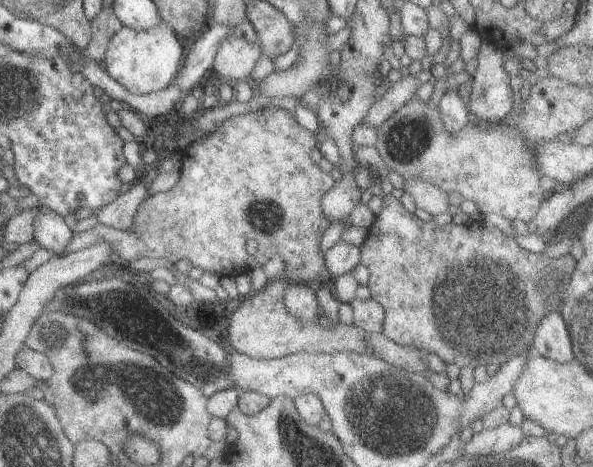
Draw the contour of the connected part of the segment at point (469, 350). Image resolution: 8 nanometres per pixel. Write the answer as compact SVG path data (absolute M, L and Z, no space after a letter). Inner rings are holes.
M391 194L382 197L381 211L375 216L371 226L368 227L368 233L365 241L358 247L360 252L359 263L369 270L369 280L366 287L369 288L370 299L373 299L384 310L384 319L382 320L381 333L390 341L401 346L411 346L417 350L424 350L426 353L434 353L444 364L457 363L459 368L467 367L471 363L471 368L475 368L475 363L485 363L485 365L499 365L510 359L513 355L519 354L523 350L531 350L531 335L533 327L552 310L560 311L559 295L563 291L563 286L568 281L571 271L573 271L575 260L571 255L563 255L557 259L547 259L541 252L527 252L521 249L514 241L515 236L507 236L495 226L487 225L483 221L471 221L469 225L438 225L433 220L421 221L413 214L409 214L403 209L401 200L392 197ZM545 272L555 272L560 279L559 289L544 290L539 292L536 289L536 283Z

